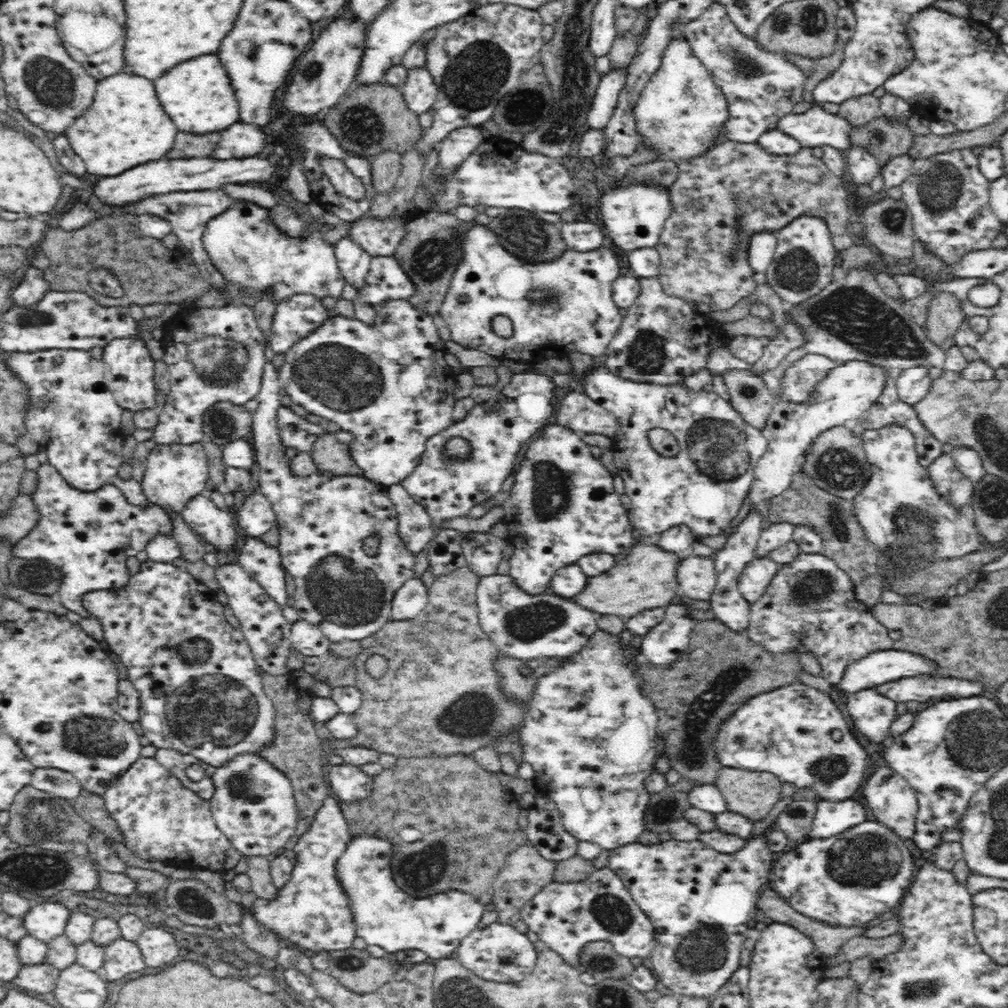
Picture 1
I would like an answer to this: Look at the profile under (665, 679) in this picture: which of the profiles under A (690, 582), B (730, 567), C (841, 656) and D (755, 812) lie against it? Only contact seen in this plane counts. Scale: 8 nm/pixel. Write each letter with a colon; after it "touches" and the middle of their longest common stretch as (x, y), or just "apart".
A: apart
B: touches (729, 626)
C: touches (763, 644)
D: touches (716, 775)

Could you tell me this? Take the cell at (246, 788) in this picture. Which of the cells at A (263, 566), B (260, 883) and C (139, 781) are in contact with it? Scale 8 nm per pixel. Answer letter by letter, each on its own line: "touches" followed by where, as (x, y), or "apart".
A: apart
B: touches (256, 855)
C: touches (222, 831)

